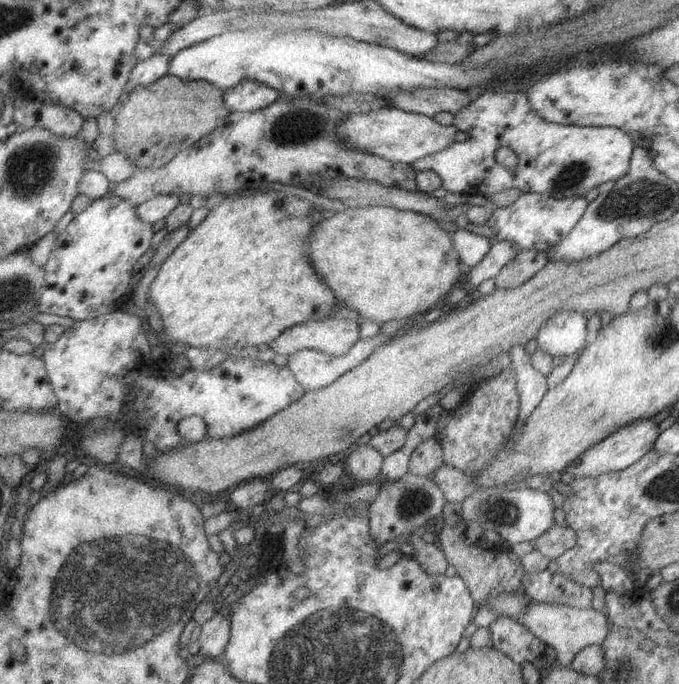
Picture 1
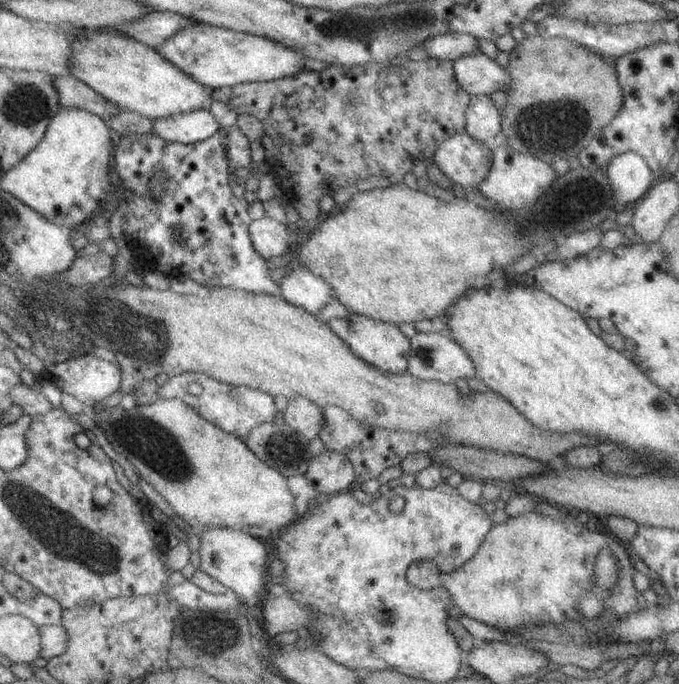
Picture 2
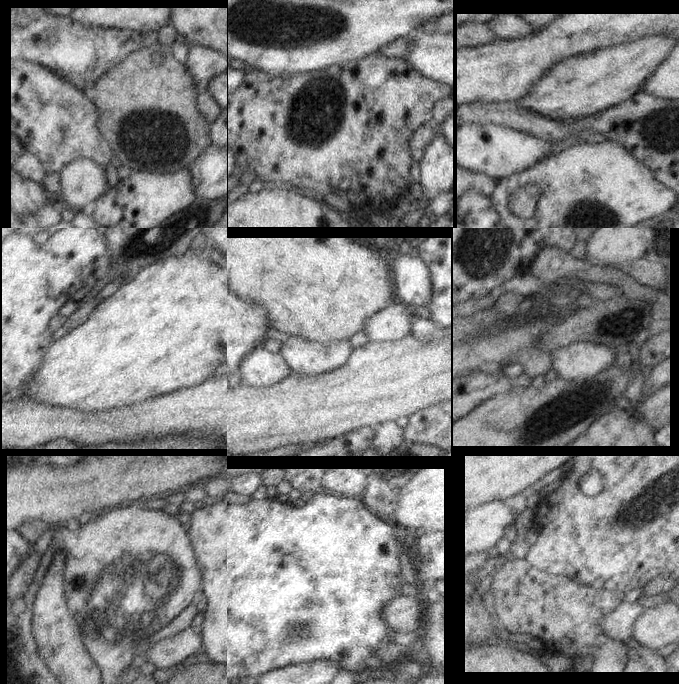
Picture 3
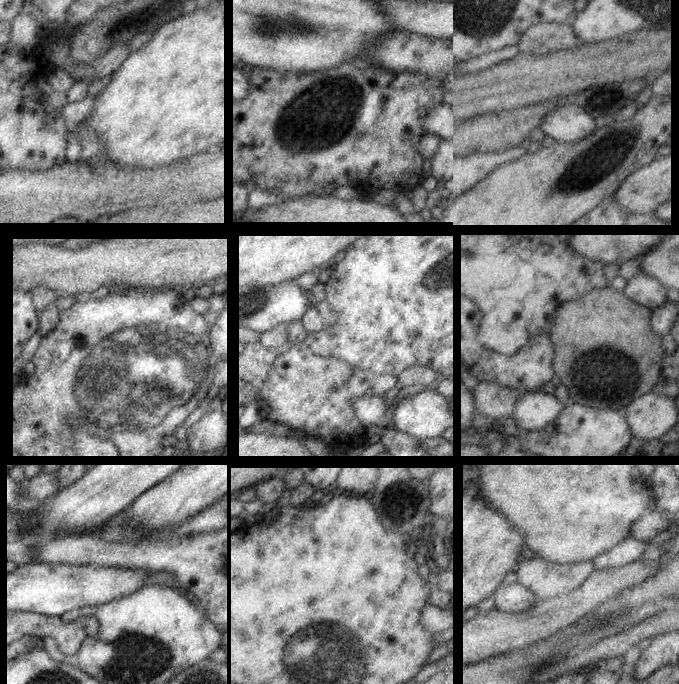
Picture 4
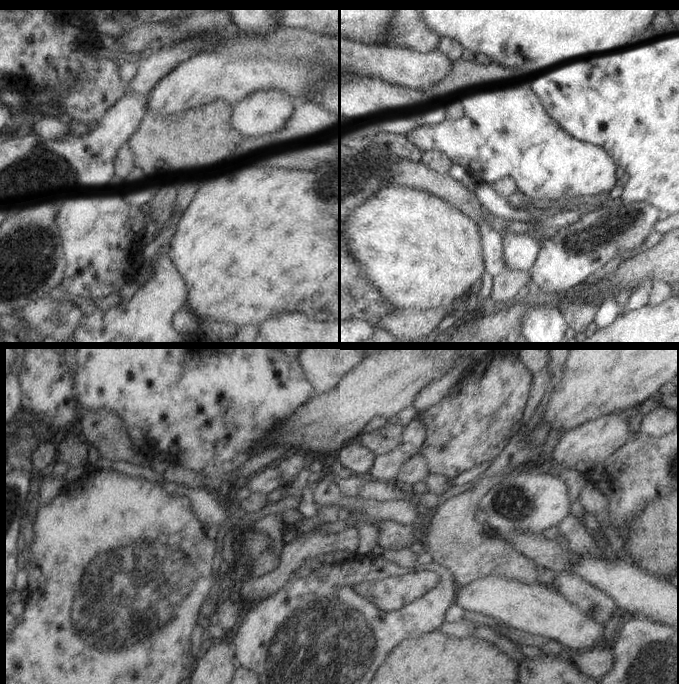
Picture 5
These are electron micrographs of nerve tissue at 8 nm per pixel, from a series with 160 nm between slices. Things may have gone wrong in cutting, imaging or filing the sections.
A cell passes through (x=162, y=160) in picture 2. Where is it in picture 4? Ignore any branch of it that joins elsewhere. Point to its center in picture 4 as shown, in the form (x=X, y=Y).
(x=482, y=8)

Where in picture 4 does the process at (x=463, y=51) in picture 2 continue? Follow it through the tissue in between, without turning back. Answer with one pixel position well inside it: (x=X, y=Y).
(x=642, y=289)

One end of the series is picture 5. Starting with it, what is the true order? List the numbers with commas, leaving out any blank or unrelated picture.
5, 1, 4, 3, 2

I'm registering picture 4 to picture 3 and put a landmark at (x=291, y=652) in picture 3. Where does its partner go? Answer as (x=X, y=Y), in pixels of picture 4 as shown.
(x=313, y=667)

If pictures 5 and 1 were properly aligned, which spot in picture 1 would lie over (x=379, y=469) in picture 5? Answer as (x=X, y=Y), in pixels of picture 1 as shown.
(x=389, y=467)

